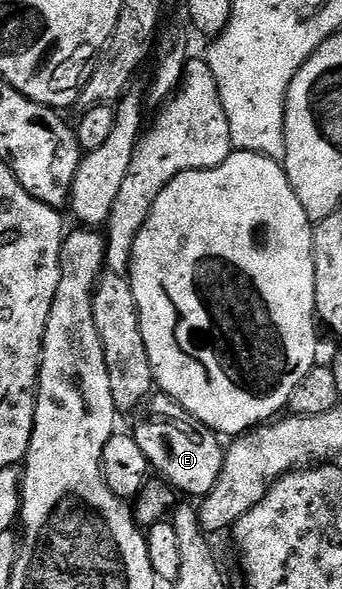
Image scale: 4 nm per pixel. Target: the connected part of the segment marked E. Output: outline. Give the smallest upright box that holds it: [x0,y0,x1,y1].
[133,394,225,498]

